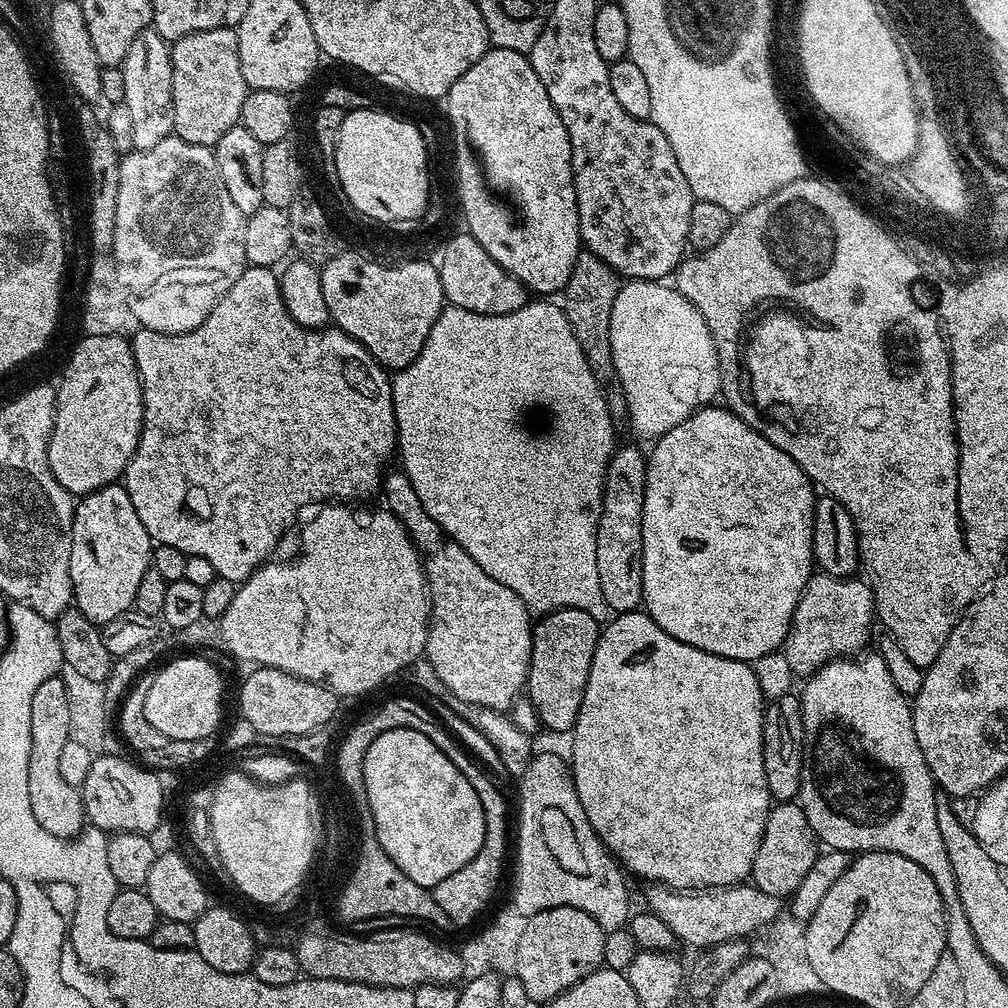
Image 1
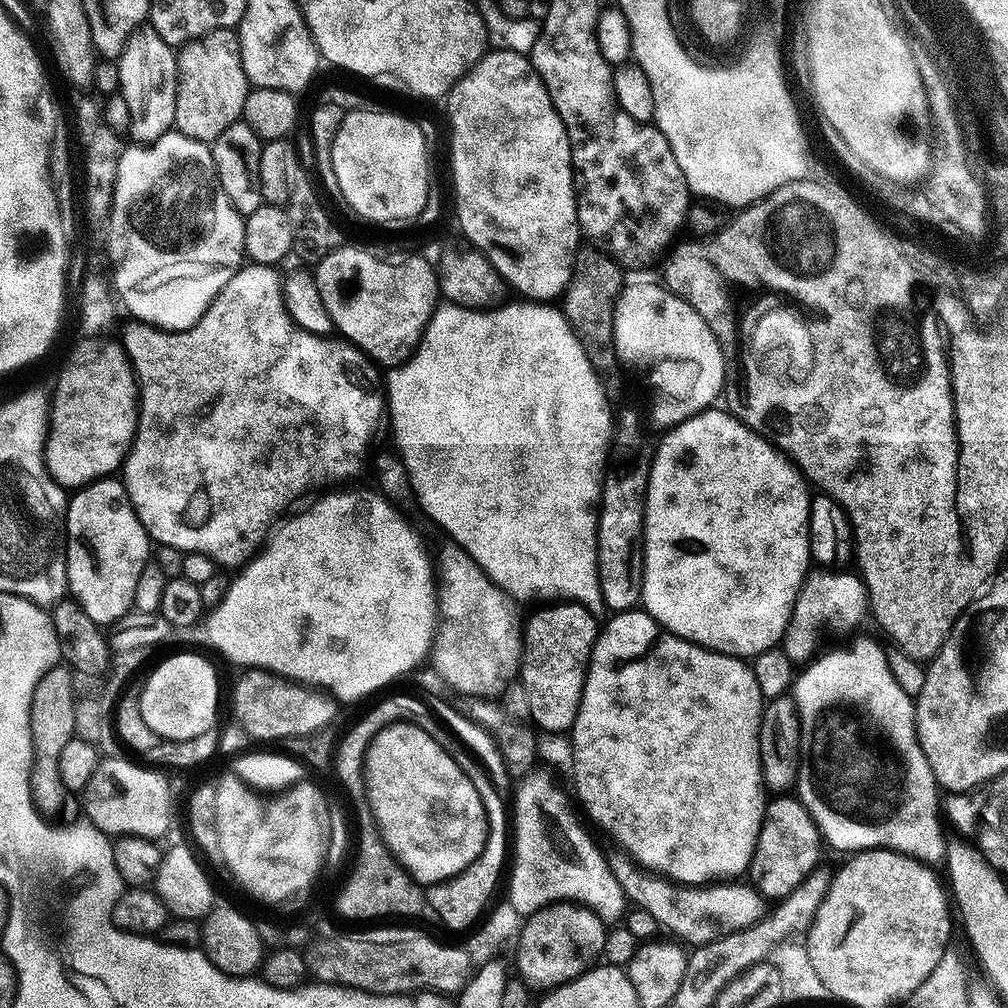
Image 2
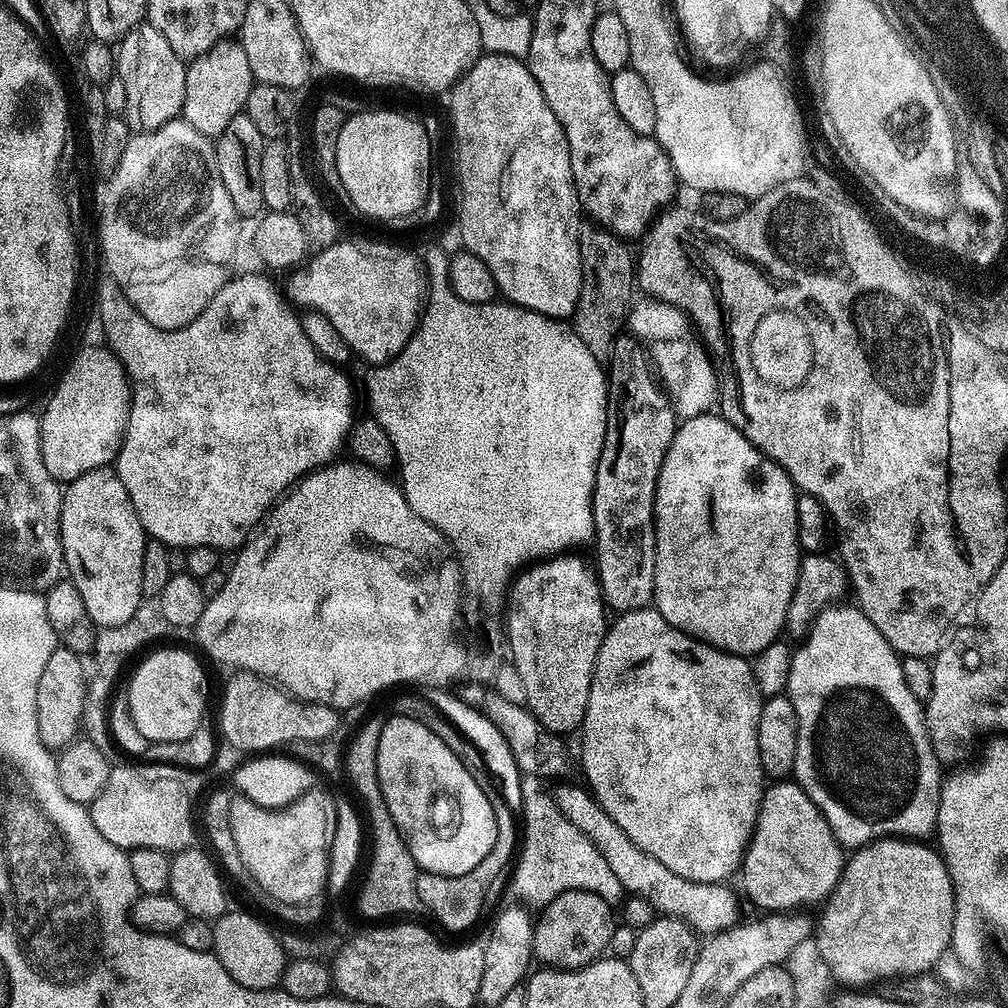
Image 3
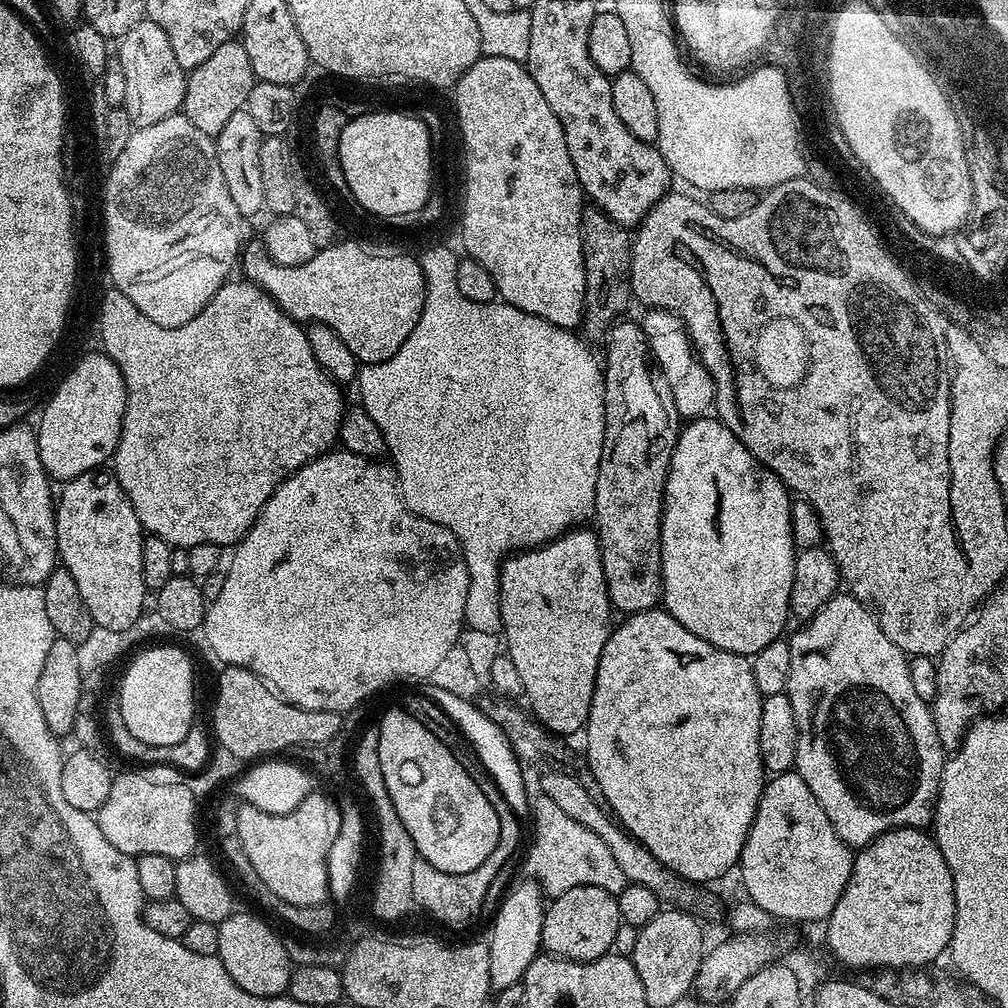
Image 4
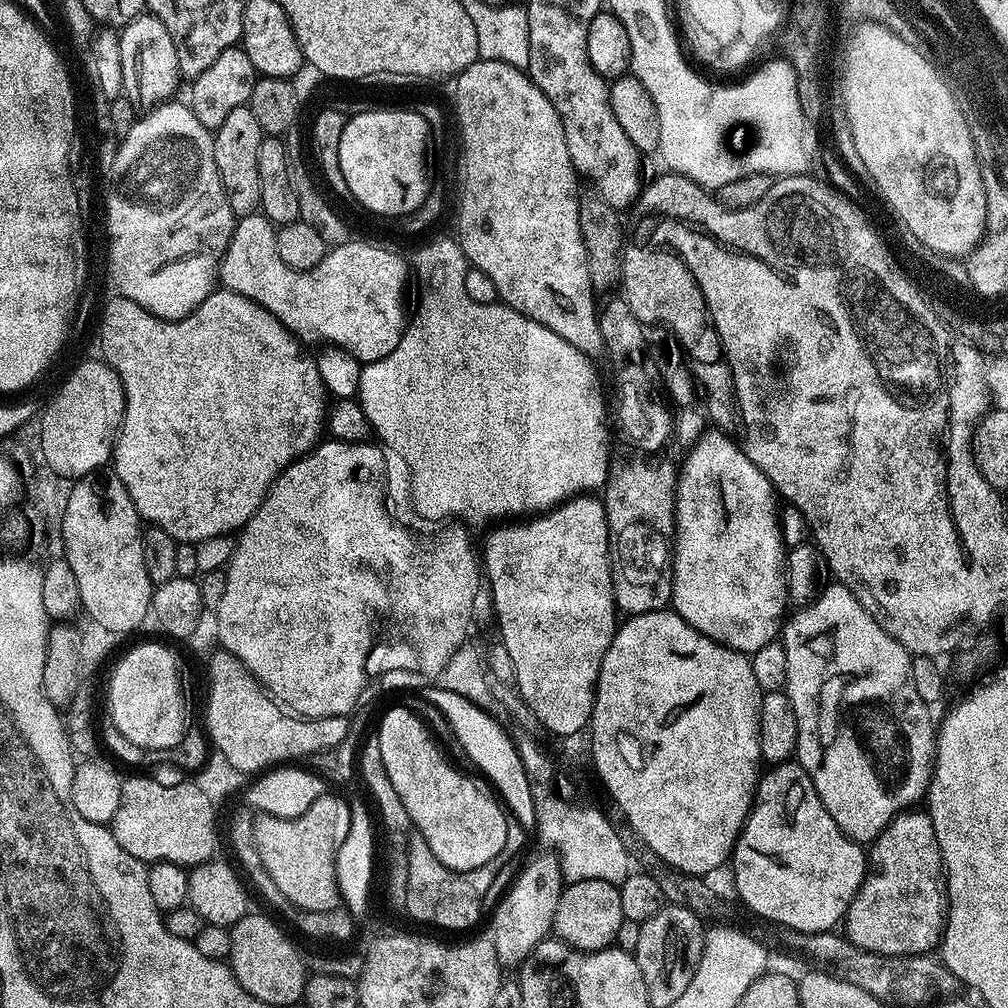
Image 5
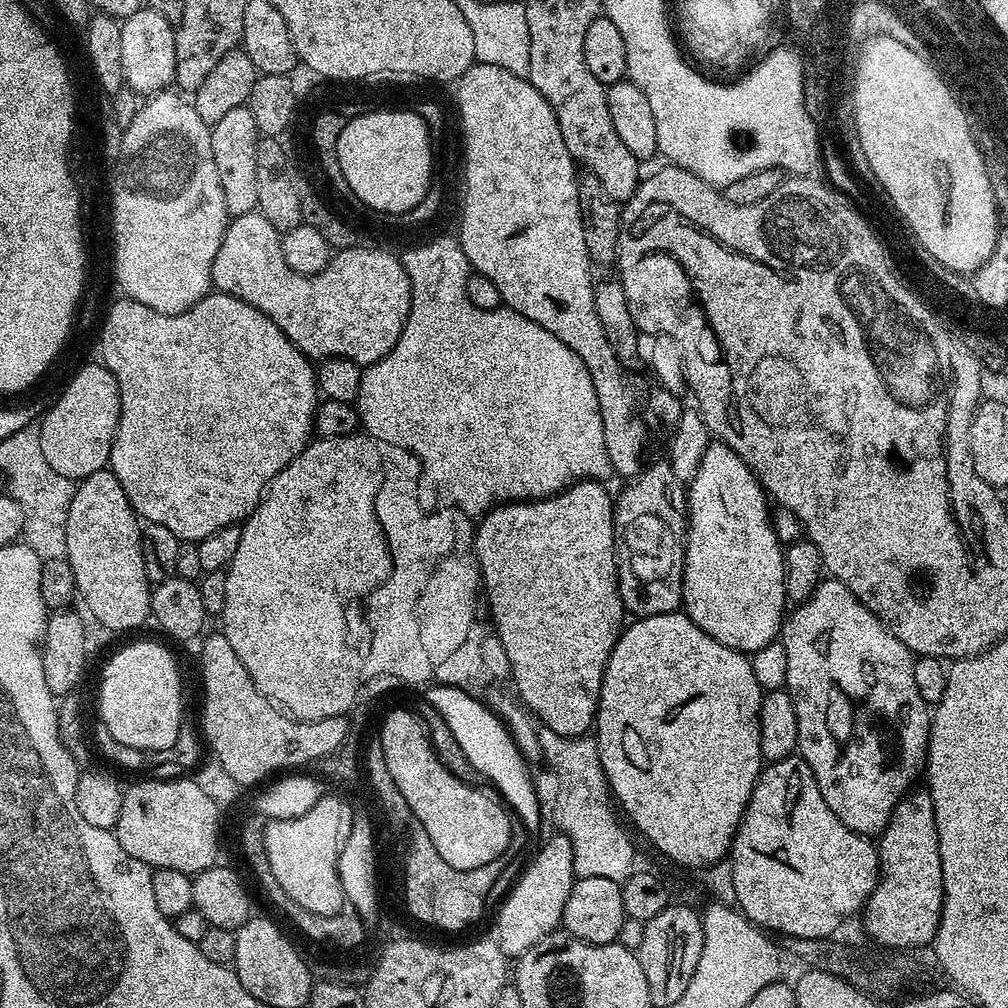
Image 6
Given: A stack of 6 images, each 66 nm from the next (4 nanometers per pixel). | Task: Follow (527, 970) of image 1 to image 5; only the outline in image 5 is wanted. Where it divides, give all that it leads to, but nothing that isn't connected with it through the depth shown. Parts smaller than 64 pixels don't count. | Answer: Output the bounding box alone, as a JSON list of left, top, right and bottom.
[552,878,625,952]

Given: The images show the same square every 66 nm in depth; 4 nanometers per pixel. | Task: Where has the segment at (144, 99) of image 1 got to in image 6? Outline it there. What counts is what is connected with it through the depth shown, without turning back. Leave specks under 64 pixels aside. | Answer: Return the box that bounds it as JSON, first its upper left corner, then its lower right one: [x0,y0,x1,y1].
[120,6,176,98]

